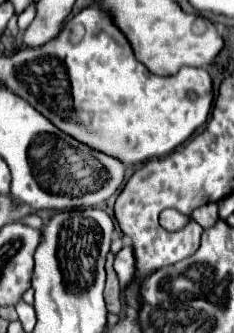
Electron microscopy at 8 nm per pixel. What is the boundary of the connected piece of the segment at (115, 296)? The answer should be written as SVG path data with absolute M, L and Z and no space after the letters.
M110 253L106 259L106 291L104 291L104 301L108 305L110 313L118 313L120 311L120 281L118 275L112 267L114 255Z

